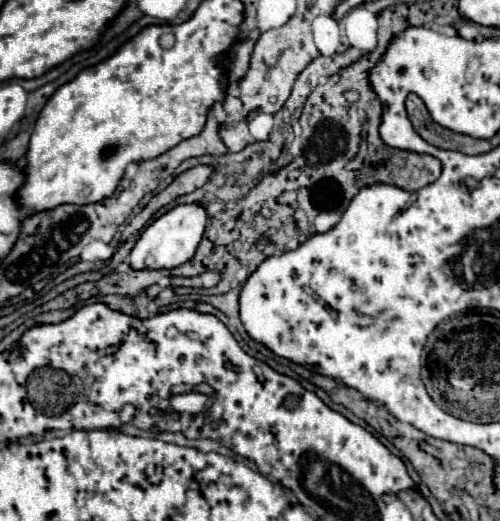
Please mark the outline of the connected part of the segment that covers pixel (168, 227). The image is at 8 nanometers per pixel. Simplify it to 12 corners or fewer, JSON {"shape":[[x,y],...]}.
{"shape":[[199,203],[155,219],[129,255],[133,269],[173,269],[207,225]]}

